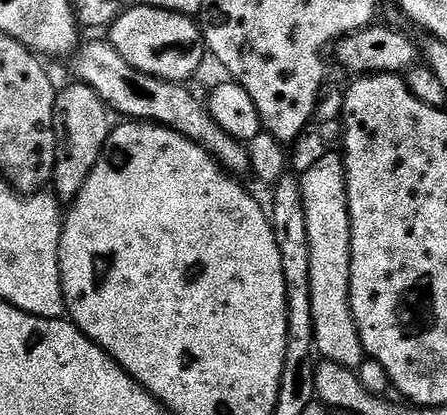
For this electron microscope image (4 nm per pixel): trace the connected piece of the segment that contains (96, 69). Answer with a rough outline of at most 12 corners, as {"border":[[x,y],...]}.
{"border":[[109,41],[84,42],[74,78],[116,116],[204,147],[229,175],[250,153],[190,91],[133,69]]}

